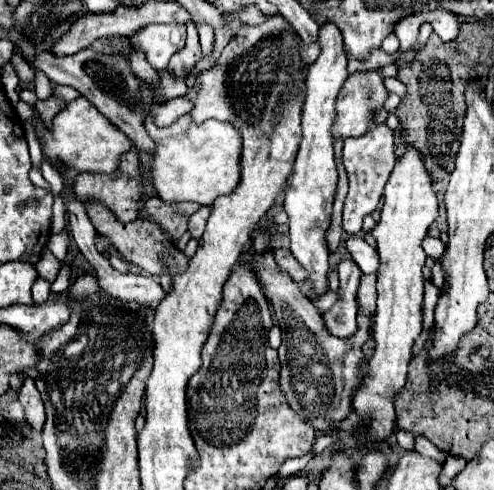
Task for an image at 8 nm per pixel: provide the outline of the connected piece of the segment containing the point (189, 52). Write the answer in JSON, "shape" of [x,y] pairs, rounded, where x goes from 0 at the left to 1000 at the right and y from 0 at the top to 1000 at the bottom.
{"shape":[[[383,43],[379,47],[374,96],[346,116],[342,145],[350,145],[358,157],[379,153],[399,133],[403,120],[407,120],[407,96],[403,96],[403,80],[399,80],[399,55],[395,55],[395,47]]]}

